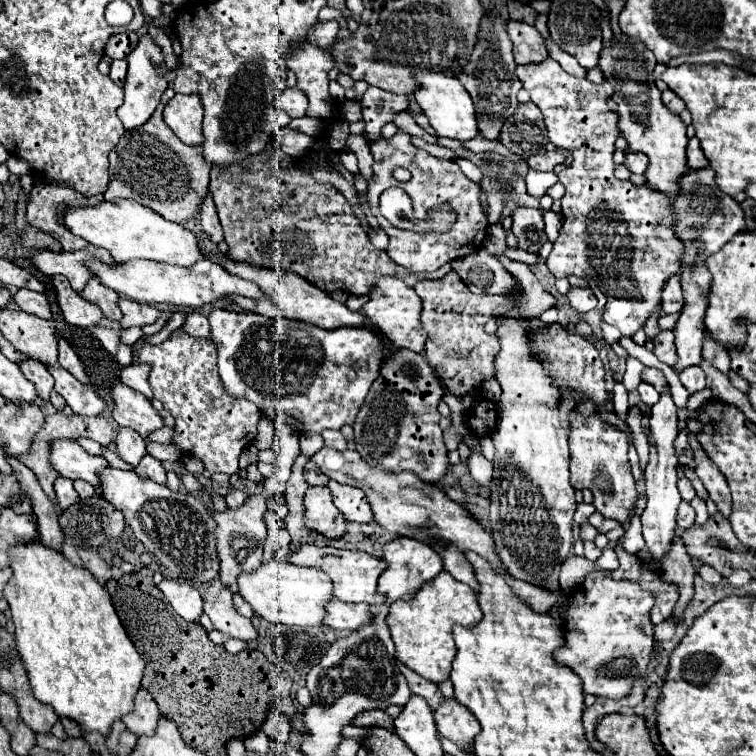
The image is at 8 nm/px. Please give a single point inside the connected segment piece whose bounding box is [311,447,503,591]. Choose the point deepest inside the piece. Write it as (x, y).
(401, 503)

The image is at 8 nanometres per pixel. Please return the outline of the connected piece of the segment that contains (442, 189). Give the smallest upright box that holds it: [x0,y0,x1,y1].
[367,131,487,273]

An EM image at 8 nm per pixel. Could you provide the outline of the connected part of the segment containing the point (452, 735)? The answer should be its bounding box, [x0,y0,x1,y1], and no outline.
[435,699,481,749]

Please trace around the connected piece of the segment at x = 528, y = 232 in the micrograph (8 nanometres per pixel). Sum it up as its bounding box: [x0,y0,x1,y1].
[511,207,543,239]

